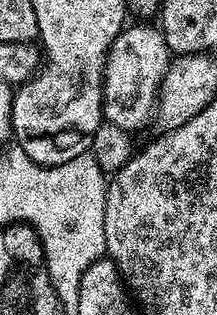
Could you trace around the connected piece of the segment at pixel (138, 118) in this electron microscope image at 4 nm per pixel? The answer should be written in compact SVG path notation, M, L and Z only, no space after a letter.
M124 25L106 51L107 62L105 58L105 65L101 70L101 85L104 119L125 131L135 132L146 122L152 121L159 101L159 85L163 83L165 72L171 66L173 55L165 44L165 36L158 25L131 25Z

